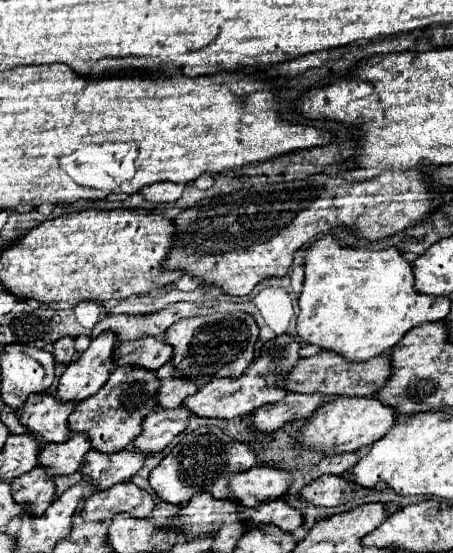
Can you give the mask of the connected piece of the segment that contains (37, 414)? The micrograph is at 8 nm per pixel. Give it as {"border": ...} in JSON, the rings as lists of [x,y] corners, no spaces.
{"border":[[[39,393],[39,395],[31,395],[27,397],[25,405],[17,411],[19,421],[27,427],[29,433],[33,433],[35,437],[41,439],[41,443],[63,443],[69,439],[71,429],[67,427],[67,417],[73,413],[73,405],[69,403],[61,403],[57,401],[53,395],[49,393]]]}

